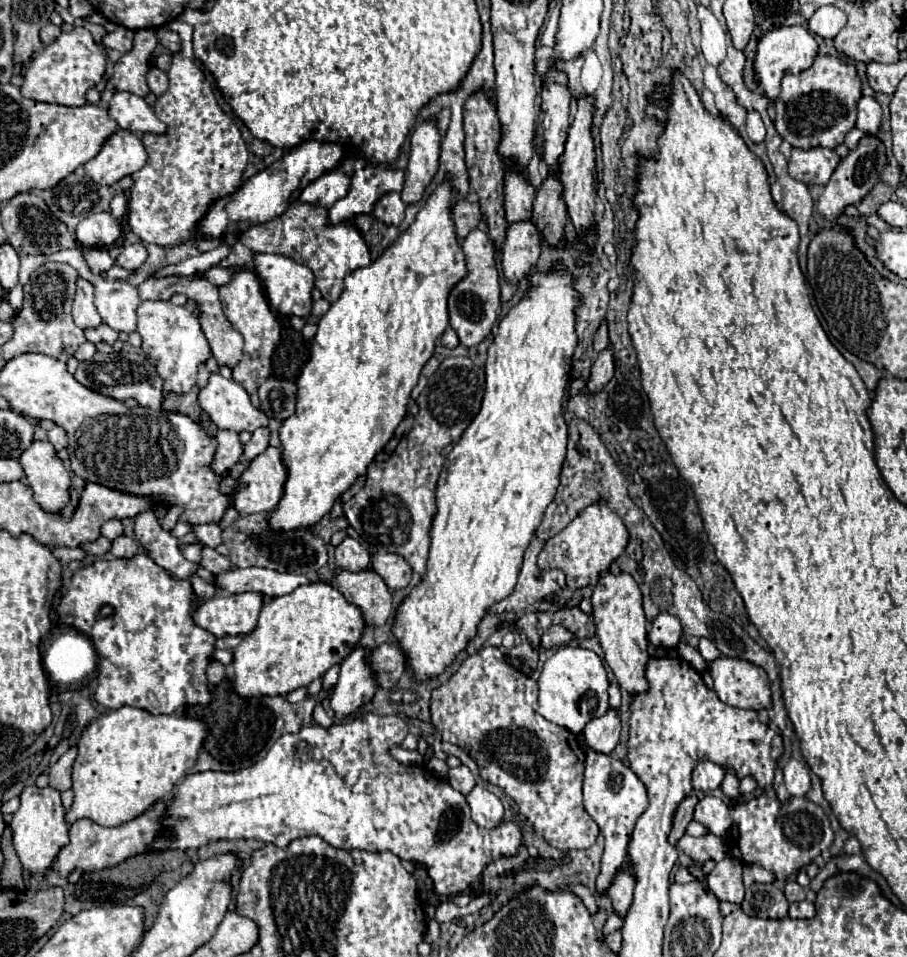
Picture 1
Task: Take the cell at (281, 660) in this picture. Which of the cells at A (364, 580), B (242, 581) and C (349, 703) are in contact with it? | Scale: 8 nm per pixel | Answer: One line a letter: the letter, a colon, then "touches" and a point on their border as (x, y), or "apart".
A: touches (350, 602)
B: touches (290, 592)
C: touches (348, 654)

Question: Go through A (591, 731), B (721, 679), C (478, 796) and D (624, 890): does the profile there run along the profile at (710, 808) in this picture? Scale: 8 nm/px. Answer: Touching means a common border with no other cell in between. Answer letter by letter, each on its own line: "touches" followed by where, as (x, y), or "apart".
A: apart
B: apart
C: apart
D: apart

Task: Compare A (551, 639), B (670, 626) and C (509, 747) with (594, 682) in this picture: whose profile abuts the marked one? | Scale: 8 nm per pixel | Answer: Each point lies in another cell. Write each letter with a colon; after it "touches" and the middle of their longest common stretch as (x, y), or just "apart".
A: touches (559, 647)
B: apart
C: touches (548, 719)

